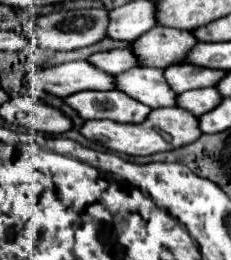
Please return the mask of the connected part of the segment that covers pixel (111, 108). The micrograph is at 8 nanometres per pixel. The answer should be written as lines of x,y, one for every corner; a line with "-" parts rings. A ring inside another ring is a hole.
109,90
109,92
77,92
65,98
65,102
79,112
81,118
85,120
119,120
119,122
131,122
139,124
143,122
151,108
145,104
139,104
139,100
131,100
131,96
119,92
119,90

